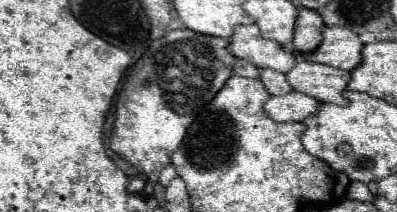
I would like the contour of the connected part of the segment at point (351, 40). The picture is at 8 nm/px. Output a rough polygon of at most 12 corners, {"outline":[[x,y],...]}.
{"outline":[[325,27],[305,61],[353,71],[361,61],[359,35],[351,29]]}

